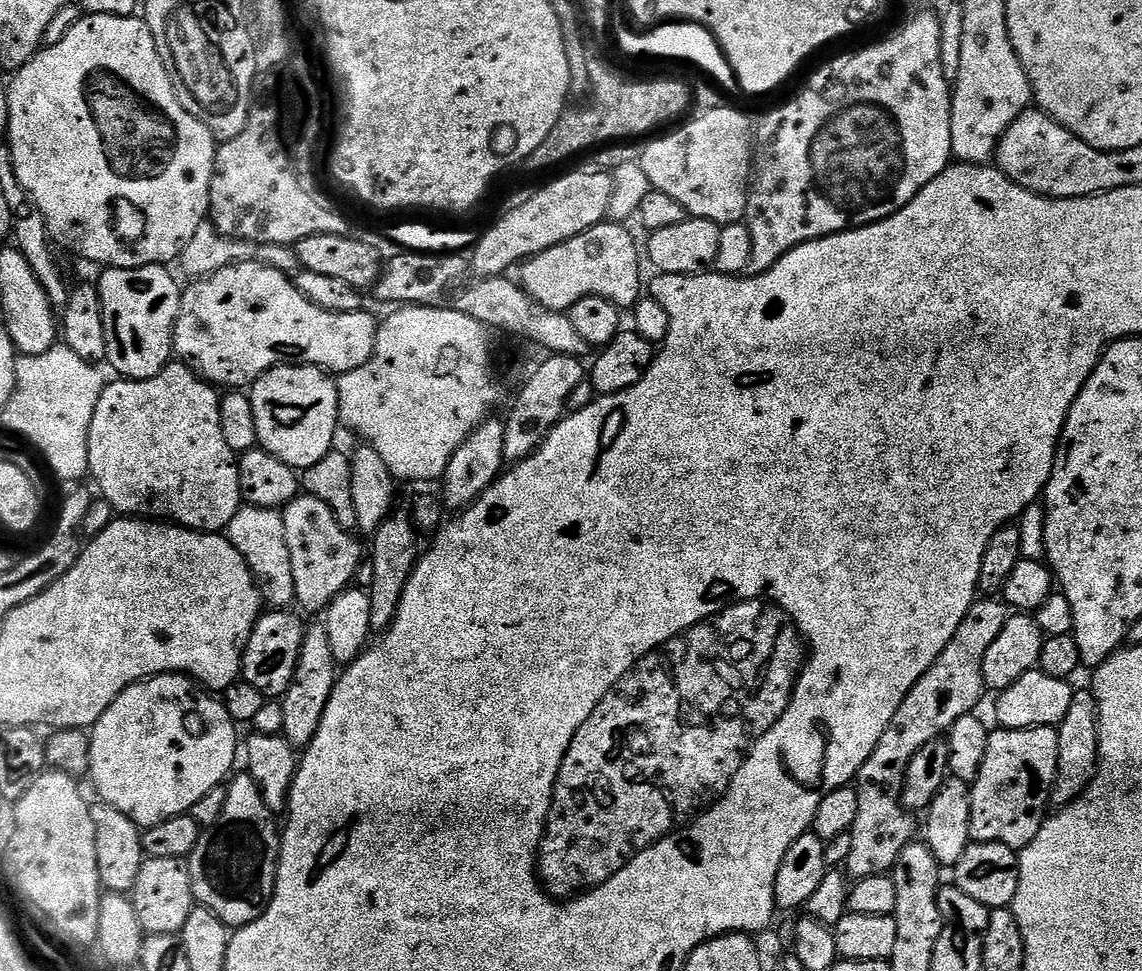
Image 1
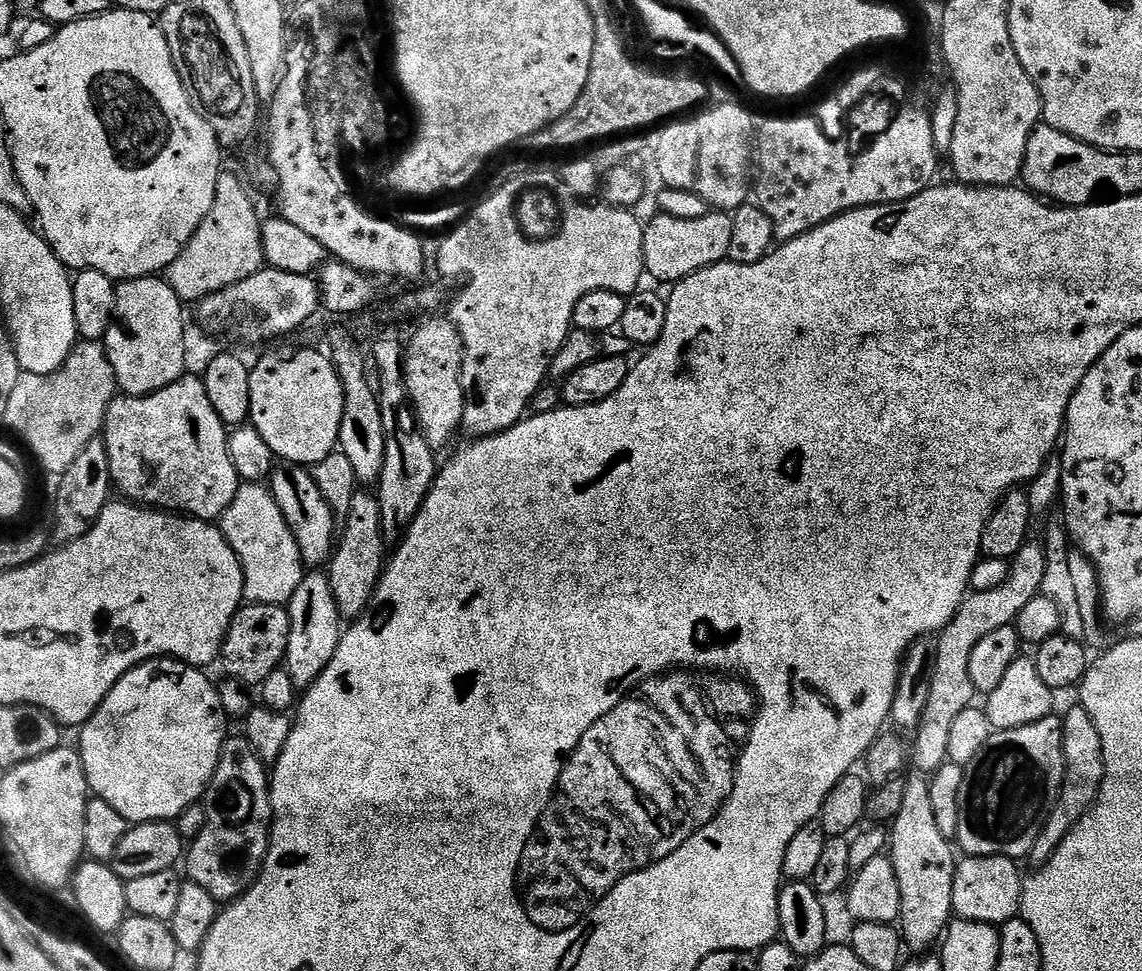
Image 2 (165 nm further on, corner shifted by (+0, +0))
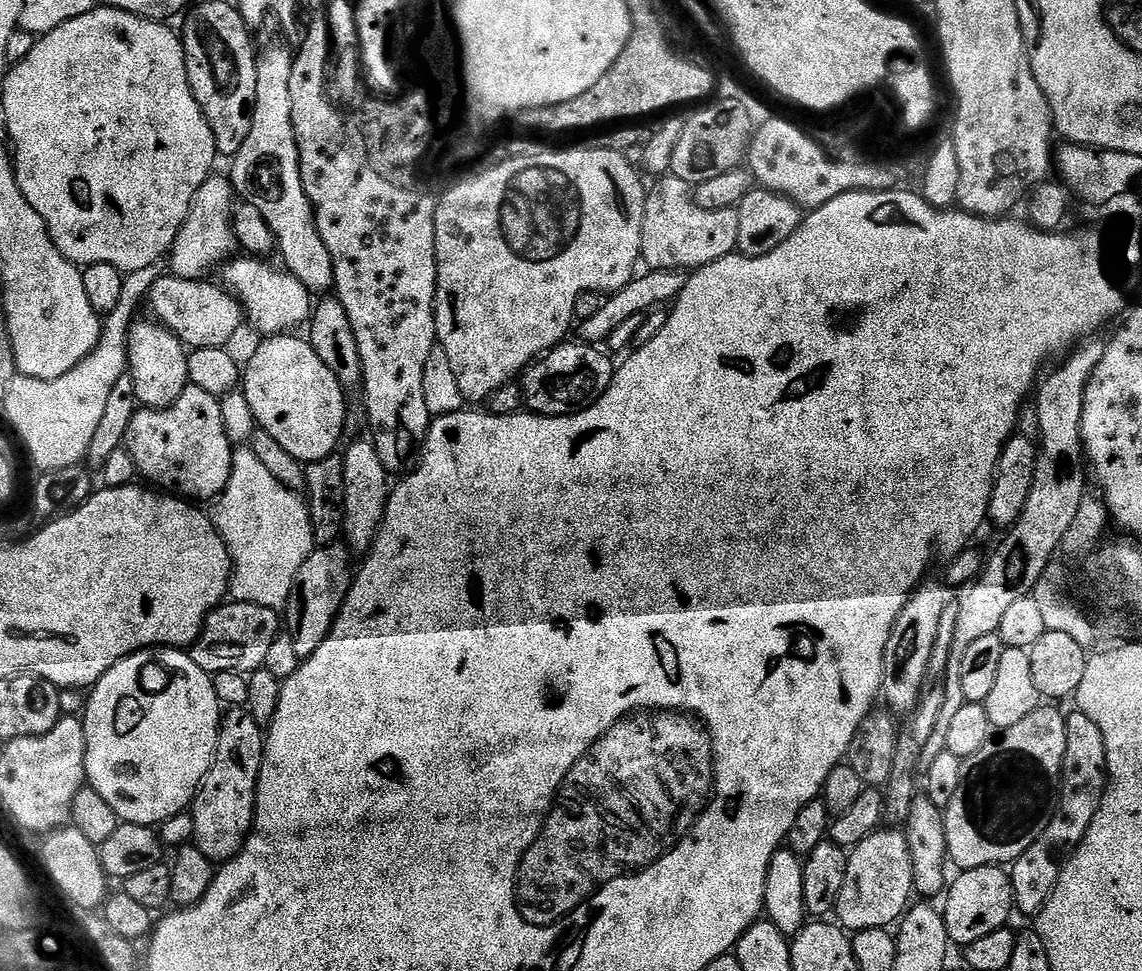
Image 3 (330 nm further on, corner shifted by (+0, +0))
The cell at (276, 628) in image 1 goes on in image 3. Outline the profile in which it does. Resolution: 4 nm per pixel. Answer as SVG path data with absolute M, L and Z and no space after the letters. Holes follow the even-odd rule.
M224 602L206 618L200 636L191 645L192 661L209 674L217 672L243 672L251 674L263 669L271 643L282 632L282 616L275 608L257 604Z

